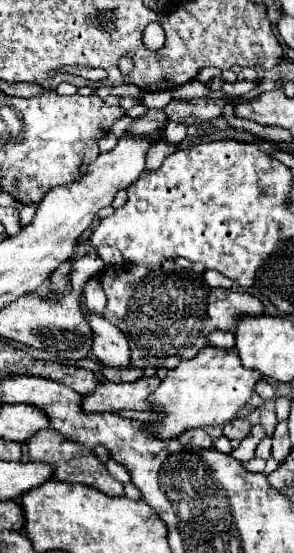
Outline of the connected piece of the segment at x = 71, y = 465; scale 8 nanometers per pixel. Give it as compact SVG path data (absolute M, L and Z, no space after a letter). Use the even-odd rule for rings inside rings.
M39 431L39 435L31 435L31 439L27 439L27 445L29 445L29 459L41 461L41 463L51 463L51 467L55 467L57 481L83 483L105 495L123 495L123 483L113 479L109 475L107 467L85 445L71 443L63 435L57 435L57 431Z

